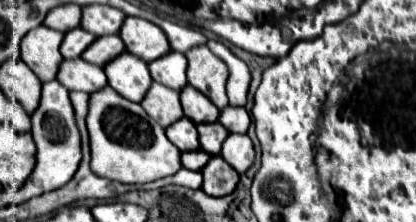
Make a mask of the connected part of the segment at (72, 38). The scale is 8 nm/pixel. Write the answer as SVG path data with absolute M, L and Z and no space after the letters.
M82 28L68 30L64 34L60 52L62 52L64 58L78 58L84 52L84 48L88 48L88 44L92 44L92 40L96 40L96 36L86 32L86 30L82 30Z

